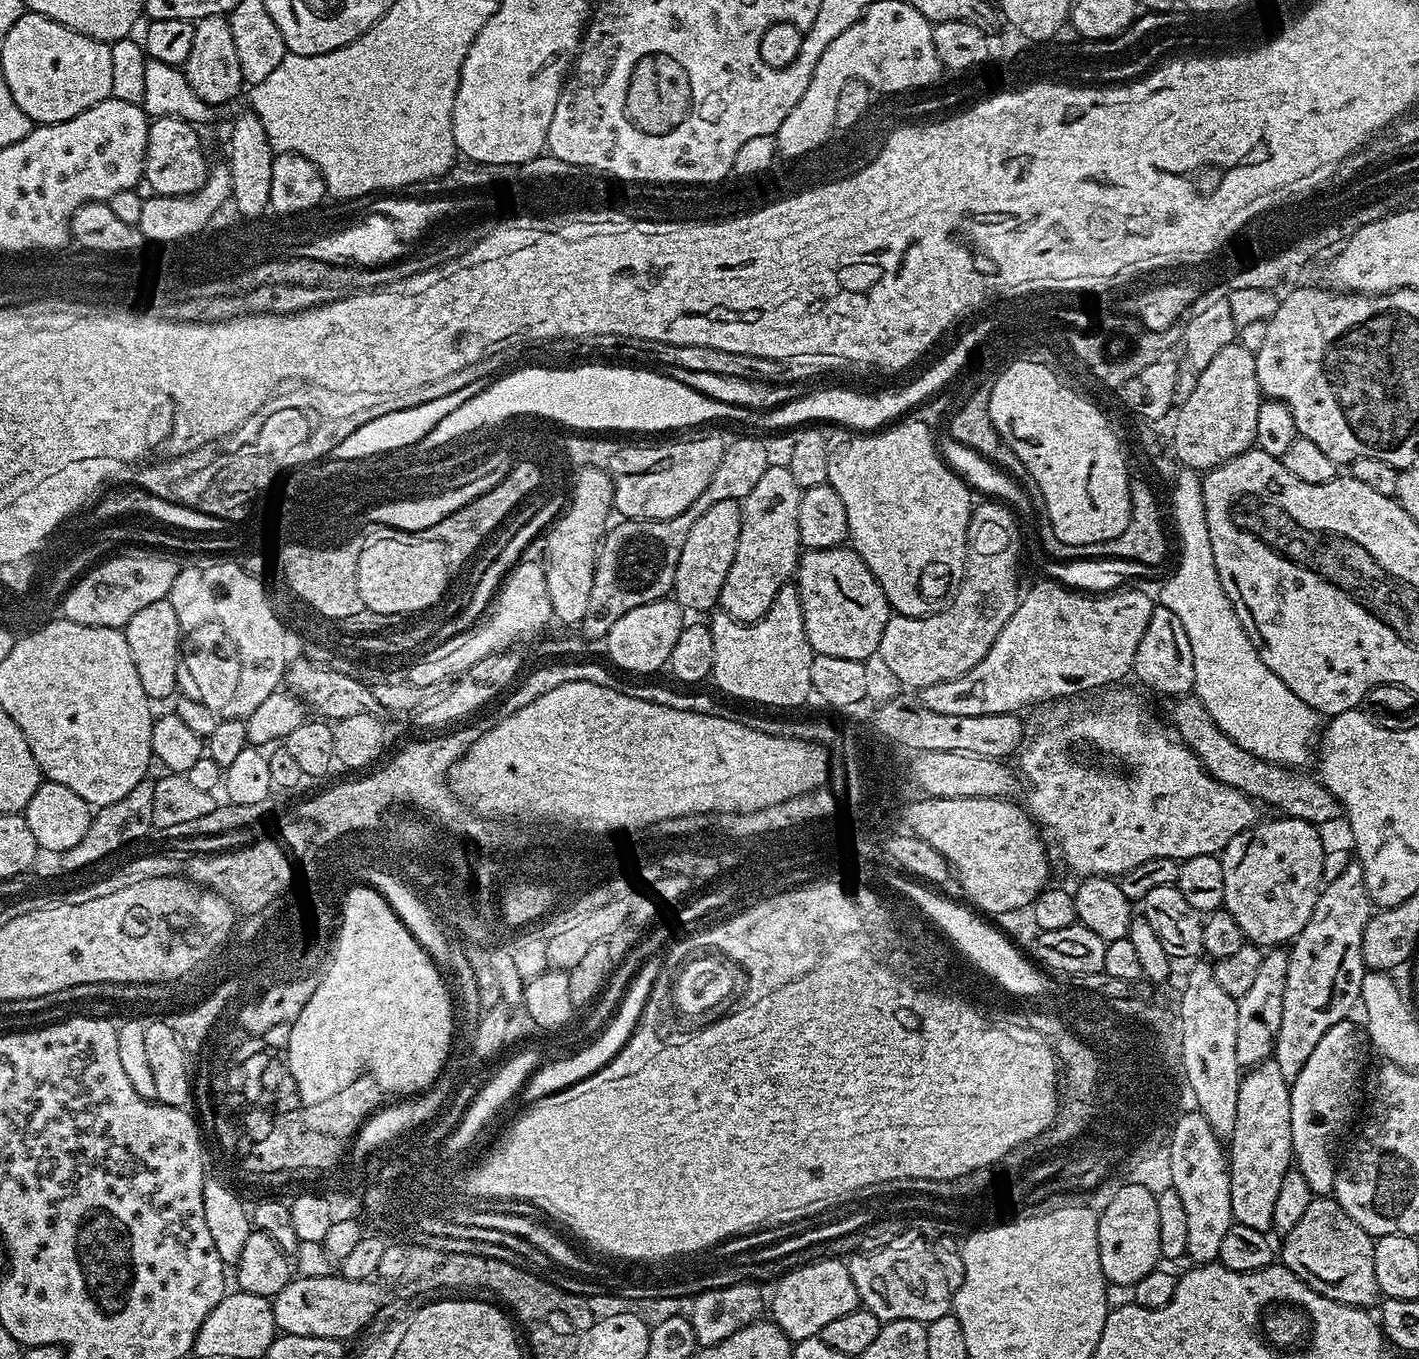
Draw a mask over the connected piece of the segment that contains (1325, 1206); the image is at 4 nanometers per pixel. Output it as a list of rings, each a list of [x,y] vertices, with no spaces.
[[[1313,1198],[1306,1214],[1283,1240],[1281,1263],[1310,1290],[1339,1304],[1365,1310],[1377,1303],[1380,1287],[1374,1278],[1374,1238],[1342,1211],[1336,1199]]]

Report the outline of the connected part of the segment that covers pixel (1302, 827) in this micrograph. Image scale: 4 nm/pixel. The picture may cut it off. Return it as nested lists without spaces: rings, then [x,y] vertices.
[[[1276,819],[1280,820],[1268,820],[1265,824],[1257,822],[1242,830],[1242,834],[1234,834],[1220,856],[1223,907],[1232,915],[1234,922],[1238,922],[1245,941],[1257,946],[1284,946],[1295,940],[1310,920],[1321,891],[1322,862],[1326,853],[1326,845],[1320,841],[1321,829],[1302,820]]]

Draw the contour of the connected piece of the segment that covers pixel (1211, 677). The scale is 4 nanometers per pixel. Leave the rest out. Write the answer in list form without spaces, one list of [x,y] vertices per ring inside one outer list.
[[[1181,467],[1177,471],[1172,488],[1172,520],[1180,535],[1180,565],[1176,573],[1164,584],[1159,603],[1176,615],[1186,638],[1190,638],[1190,650],[1194,658],[1194,692],[1200,695],[1199,703],[1217,728],[1225,732],[1242,750],[1271,764],[1304,766],[1309,763],[1314,741],[1321,727],[1321,717],[1313,712],[1276,674],[1274,674],[1258,654],[1258,650],[1248,640],[1234,606],[1222,590],[1218,570],[1214,566],[1214,550],[1210,550],[1210,530],[1206,526],[1206,506],[1204,505],[1204,482],[1201,473],[1193,468]]]

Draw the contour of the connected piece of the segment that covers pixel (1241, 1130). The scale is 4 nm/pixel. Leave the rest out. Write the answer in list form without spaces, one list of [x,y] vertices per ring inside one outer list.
[[[1275,1059],[1249,1067],[1240,1077],[1238,1118],[1230,1137],[1230,1206],[1237,1224],[1267,1233],[1272,1228],[1274,1202],[1282,1178],[1293,1167],[1290,1130],[1290,1082],[1282,1078]]]

